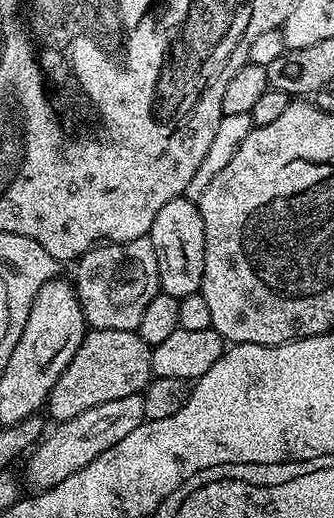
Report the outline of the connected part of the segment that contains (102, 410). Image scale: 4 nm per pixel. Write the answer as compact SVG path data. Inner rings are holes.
M142 395L129 398L116 398L114 402L101 402L101 406L93 406L93 410L85 410L85 414L77 414L77 418L69 418L54 425L55 429L48 431L43 439L31 449L27 460L27 484L28 489L35 492L44 492L57 482L65 482L69 474L77 474L97 454L105 454L109 446L117 446L125 434L137 430L141 426L143 418Z

